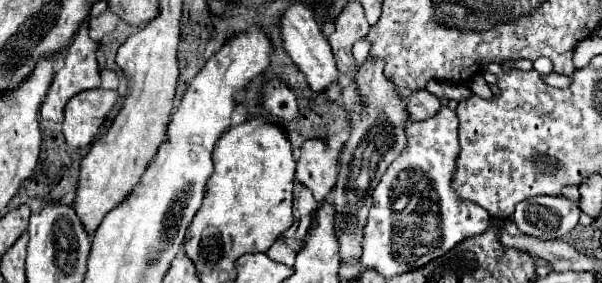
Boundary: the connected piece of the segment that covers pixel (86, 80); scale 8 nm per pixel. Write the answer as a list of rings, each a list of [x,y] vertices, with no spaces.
[[[87,23],[83,27],[79,27],[75,39],[71,41],[71,45],[67,47],[67,53],[65,53],[65,63],[63,67],[55,73],[53,81],[51,81],[51,87],[45,95],[45,101],[41,105],[41,119],[47,119],[47,121],[53,121],[53,123],[63,123],[63,109],[67,105],[67,101],[81,93],[81,91],[87,91],[87,89],[97,89],[101,85],[101,77],[99,77],[99,65],[97,65],[97,49],[99,45],[89,39],[87,35]]]

